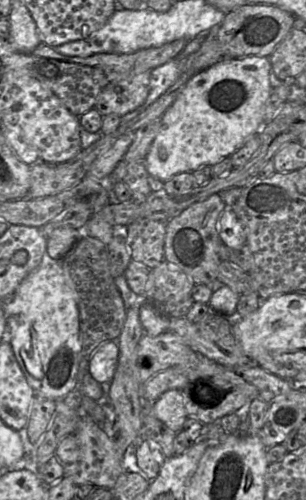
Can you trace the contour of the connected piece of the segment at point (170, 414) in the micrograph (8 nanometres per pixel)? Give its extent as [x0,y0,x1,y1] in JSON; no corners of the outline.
[152,390,187,433]

